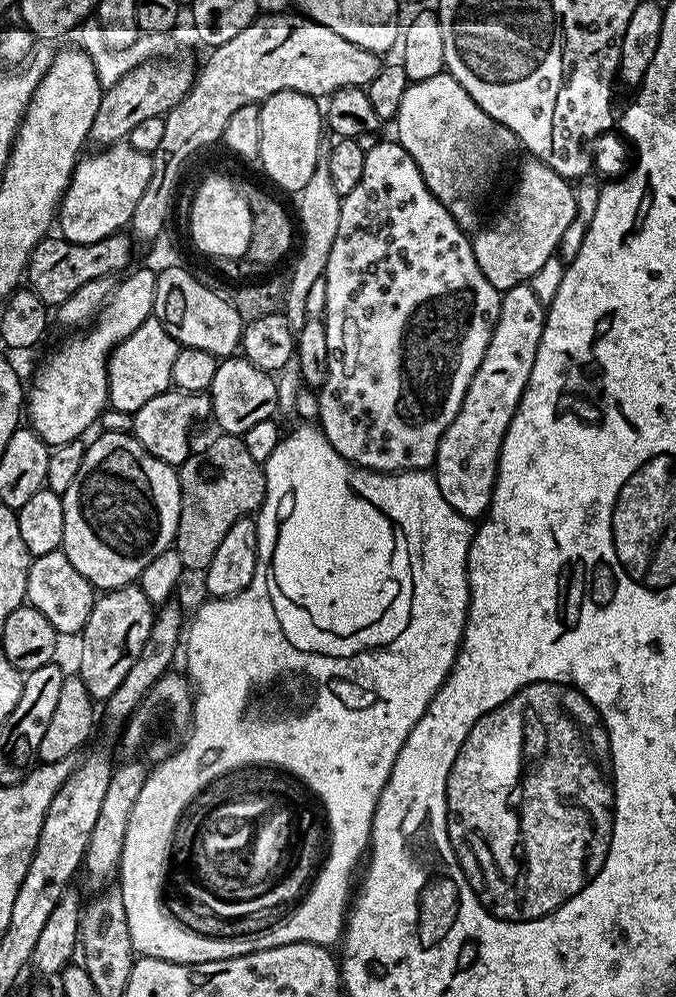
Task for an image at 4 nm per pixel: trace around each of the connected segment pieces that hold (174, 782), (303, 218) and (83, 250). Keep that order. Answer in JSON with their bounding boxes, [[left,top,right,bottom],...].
[[118,422,474,964],[282,162,342,330],[26,234,134,306]]

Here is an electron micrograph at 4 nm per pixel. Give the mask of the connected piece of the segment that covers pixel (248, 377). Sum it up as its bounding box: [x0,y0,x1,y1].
[210,354,278,437]

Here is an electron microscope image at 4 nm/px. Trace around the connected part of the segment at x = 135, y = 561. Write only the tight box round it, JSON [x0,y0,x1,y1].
[62,430,180,590]

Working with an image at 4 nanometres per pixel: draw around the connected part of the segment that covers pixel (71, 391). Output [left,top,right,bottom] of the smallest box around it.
[27,268,156,446]

